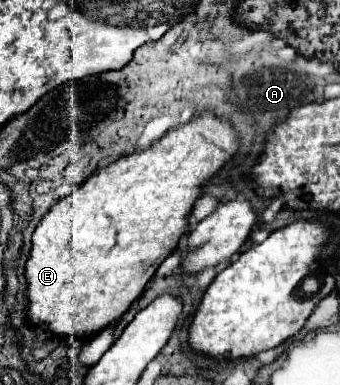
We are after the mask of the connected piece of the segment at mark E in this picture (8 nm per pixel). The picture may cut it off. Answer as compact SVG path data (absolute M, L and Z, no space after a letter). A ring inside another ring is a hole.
M203 114L203 116L197 116L193 118L191 122L179 126L175 132L169 132L167 136L163 136L161 140L157 140L153 146L145 148L145 150L139 150L139 152L133 152L129 156L123 156L119 160L115 160L113 164L109 164L107 168L103 168L99 174L91 176L89 180L85 180L79 188L75 188L67 198L59 200L45 216L43 220L37 224L33 236L31 236L31 250L29 250L29 258L27 258L27 264L25 264L25 280L27 280L27 306L25 306L25 312L27 312L27 324L29 326L48 326L48 334L53 335L56 338L67 340L71 336L77 336L77 338L87 338L91 334L99 334L101 330L109 328L115 324L115 320L119 320L127 310L129 306L143 294L147 282L151 280L151 276L155 274L155 270L159 268L159 264L177 248L179 244L179 238L183 236L185 228L187 228L187 220L189 220L189 212L195 204L195 200L199 198L201 194L201 182L205 182L207 178L211 178L239 148L239 138L235 134L235 130L231 128L229 122L225 120L219 120L215 118L213 114Z

